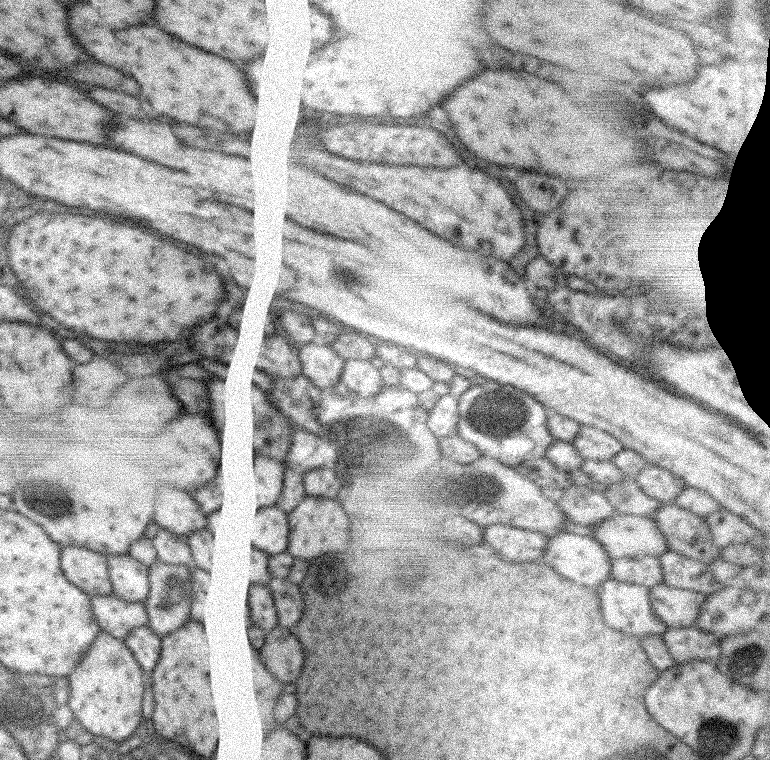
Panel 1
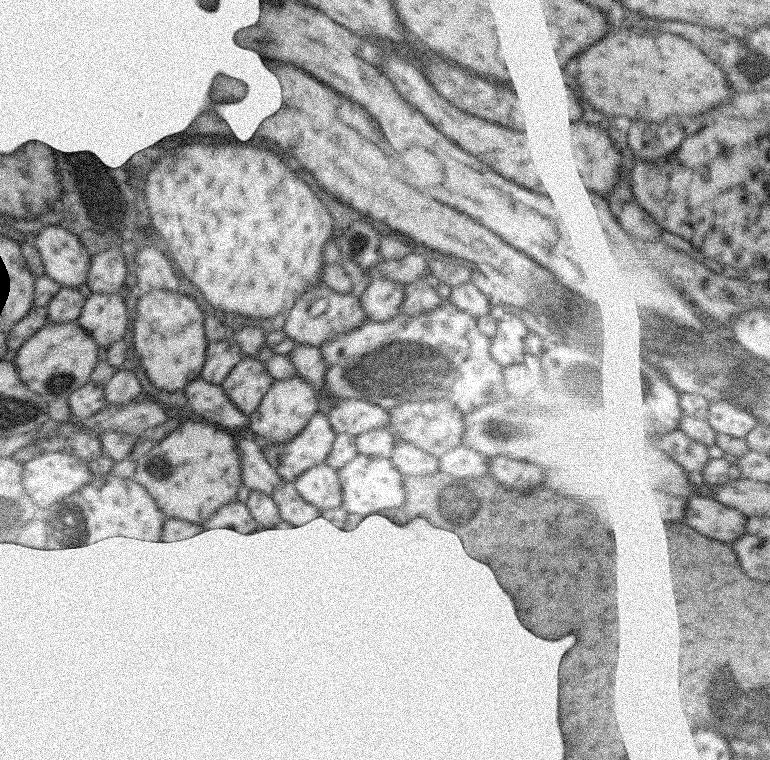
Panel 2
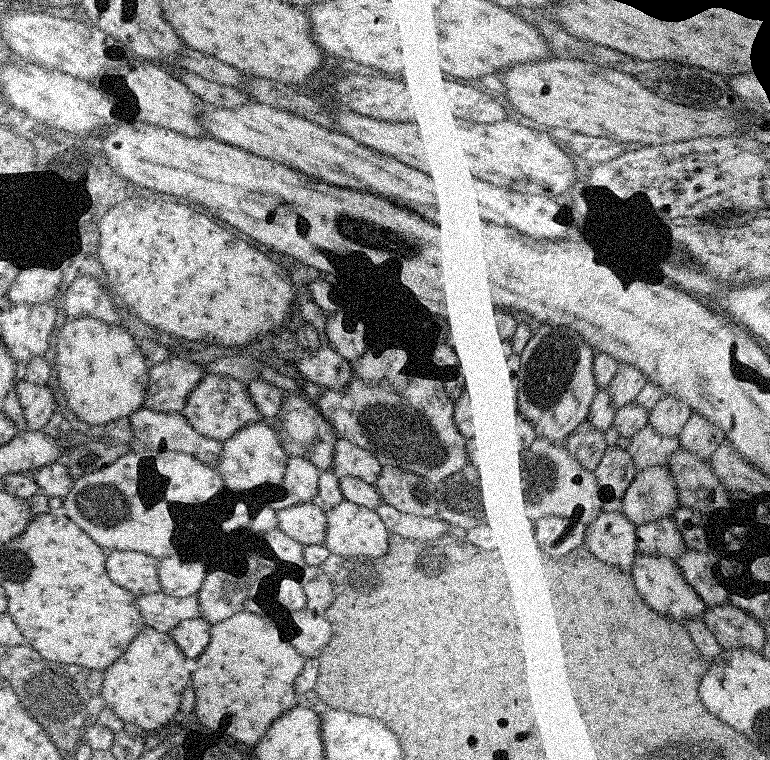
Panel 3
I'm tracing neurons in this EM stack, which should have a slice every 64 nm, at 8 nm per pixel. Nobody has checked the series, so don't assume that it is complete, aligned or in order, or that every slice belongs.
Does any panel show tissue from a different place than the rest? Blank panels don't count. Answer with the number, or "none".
none

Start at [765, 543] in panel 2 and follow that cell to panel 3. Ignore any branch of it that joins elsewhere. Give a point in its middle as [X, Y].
[660, 585]

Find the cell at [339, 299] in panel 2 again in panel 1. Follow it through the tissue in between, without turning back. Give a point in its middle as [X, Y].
[276, 357]

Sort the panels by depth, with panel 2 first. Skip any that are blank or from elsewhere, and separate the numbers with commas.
2, 1, 3

